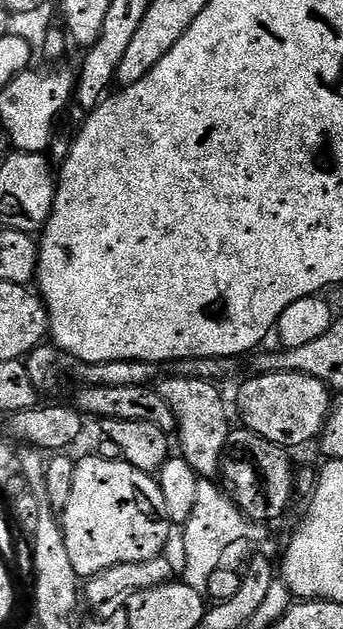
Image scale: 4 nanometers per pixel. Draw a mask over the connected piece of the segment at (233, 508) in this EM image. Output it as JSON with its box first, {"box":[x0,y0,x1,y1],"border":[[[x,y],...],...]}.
{"box":[181,477,269,596],"border":[[[209,477],[200,478],[198,500],[195,501],[191,517],[183,525],[185,531],[181,544],[186,555],[181,575],[182,582],[204,596],[208,594],[211,575],[224,564],[226,560],[224,557],[231,547],[245,540],[265,543],[269,539],[268,527],[253,520],[253,517],[244,512],[228,492],[223,493],[213,482],[215,481]]]}

